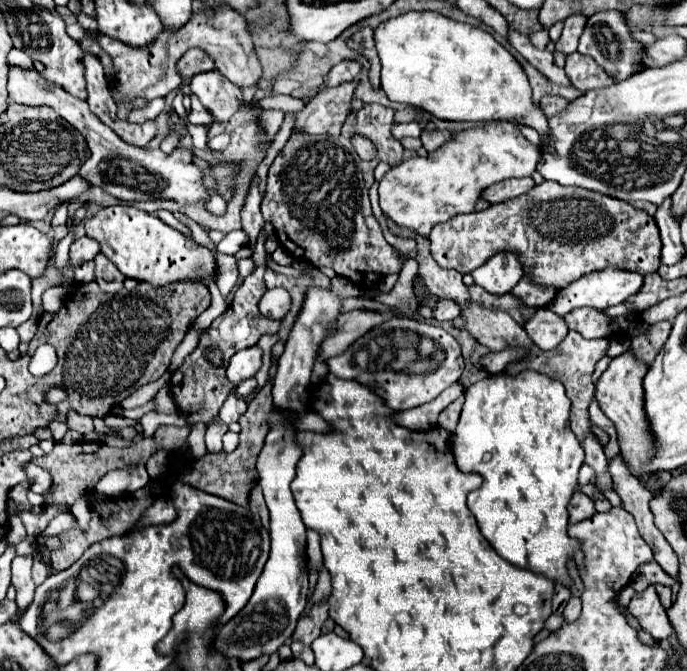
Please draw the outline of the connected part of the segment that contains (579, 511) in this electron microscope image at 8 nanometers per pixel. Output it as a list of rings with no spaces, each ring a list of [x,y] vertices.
[[[575,493],[567,505],[567,511],[569,511],[569,523],[579,523],[579,521],[595,515],[593,501],[585,493]]]

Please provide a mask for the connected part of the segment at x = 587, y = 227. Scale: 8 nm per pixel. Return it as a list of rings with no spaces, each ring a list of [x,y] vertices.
[[[547,181],[533,187],[525,195],[491,205],[485,211],[457,215],[447,223],[435,225],[433,231],[429,233],[429,241],[431,241],[431,255],[439,263],[439,267],[455,269],[461,275],[475,271],[499,251],[501,253],[513,251],[519,257],[525,275],[529,275],[533,283],[553,287],[555,291],[567,287],[569,283],[577,281],[579,277],[591,271],[599,271],[605,267],[619,267],[641,275],[655,273],[659,269],[659,229],[655,227],[655,219],[651,215],[619,199],[609,199],[605,195],[583,191],[579,187],[571,189],[559,187],[559,183]]]

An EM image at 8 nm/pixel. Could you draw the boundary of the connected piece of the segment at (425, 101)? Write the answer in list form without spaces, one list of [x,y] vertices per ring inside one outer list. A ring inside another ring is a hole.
[[[405,13],[375,29],[375,43],[381,59],[381,87],[387,97],[397,103],[413,105],[431,113],[435,119],[445,121],[509,121],[515,125],[527,125],[543,133],[547,129],[547,117],[541,107],[533,103],[531,85],[521,63],[483,29],[471,27],[469,23],[459,23],[439,13]]]

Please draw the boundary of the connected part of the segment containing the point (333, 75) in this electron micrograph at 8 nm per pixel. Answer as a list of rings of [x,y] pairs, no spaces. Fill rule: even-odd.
[[[341,61],[329,71],[325,87],[331,87],[335,83],[351,81],[351,79],[355,79],[359,75],[359,71],[361,71],[361,63],[357,63],[357,61]]]

